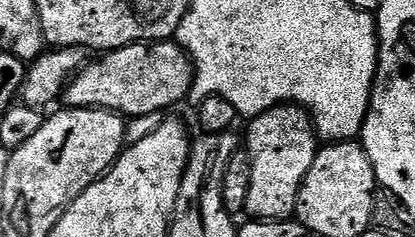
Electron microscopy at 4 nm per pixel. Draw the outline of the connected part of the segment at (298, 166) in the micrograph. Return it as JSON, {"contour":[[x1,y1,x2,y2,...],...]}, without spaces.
{"contour":[[282,105,273,107,267,113,252,116,248,120,249,132,243,135,244,150,251,157,251,190,247,192,246,216,254,219,289,219,297,210,297,198,303,181,311,169,319,150,317,132,313,130,313,121,304,107]]}

